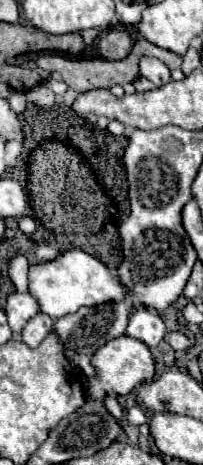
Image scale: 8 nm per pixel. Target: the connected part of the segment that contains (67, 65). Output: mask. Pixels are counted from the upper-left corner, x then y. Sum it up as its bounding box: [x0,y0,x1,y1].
[38,37,182,93]

